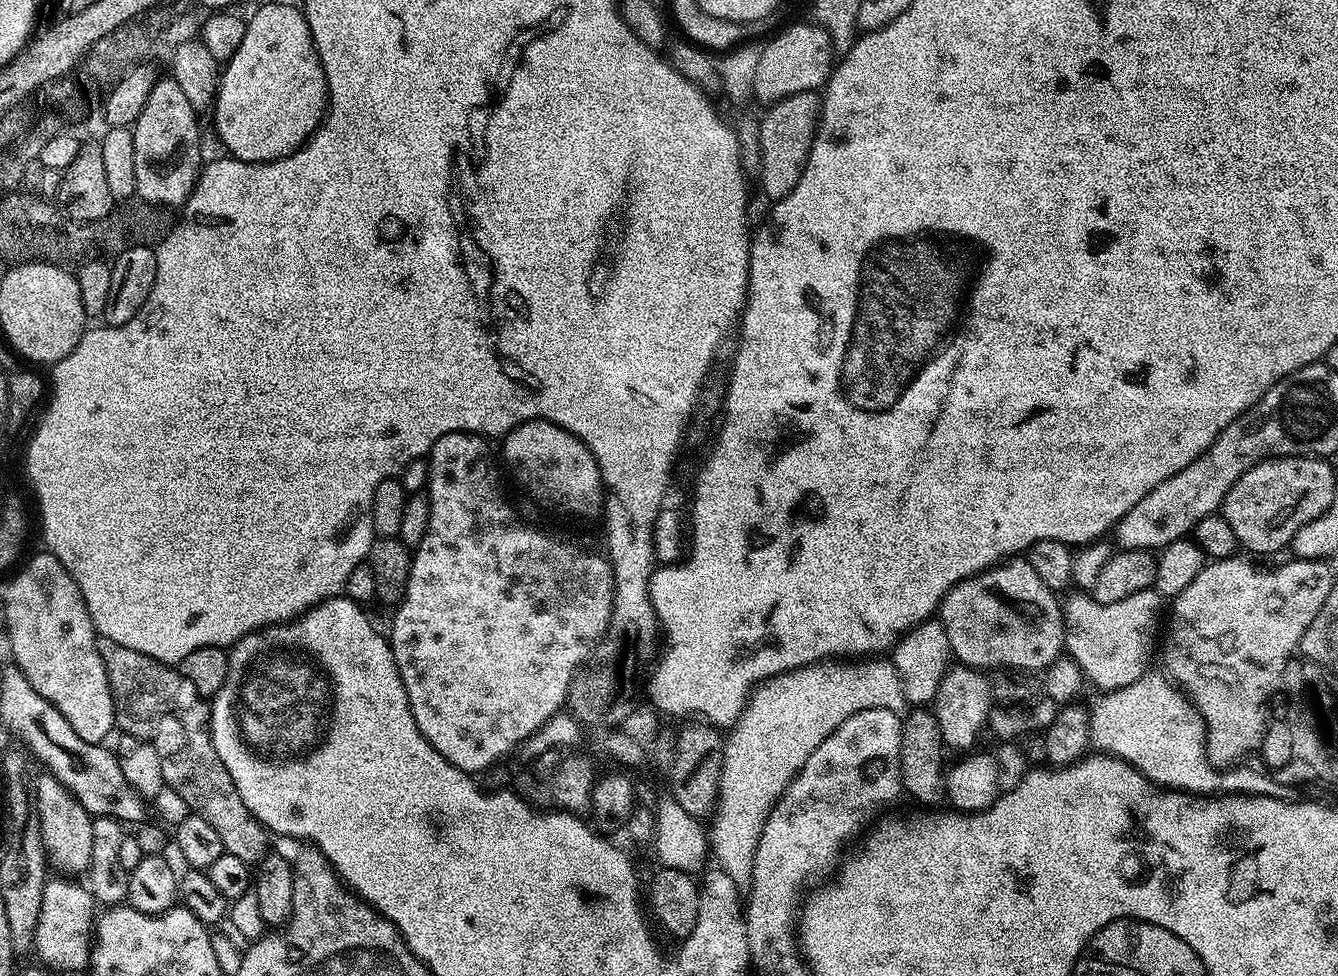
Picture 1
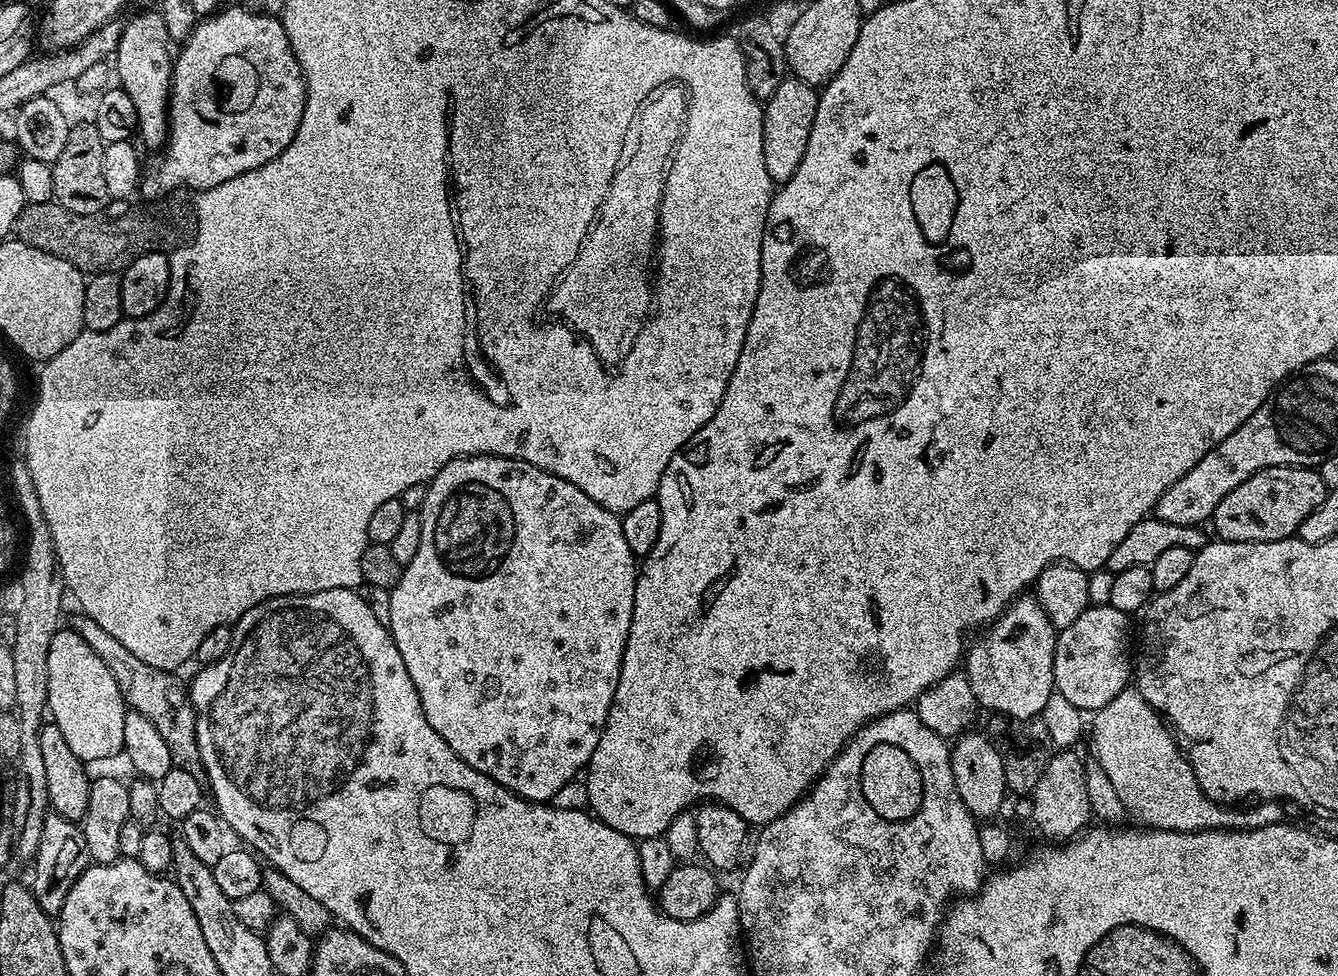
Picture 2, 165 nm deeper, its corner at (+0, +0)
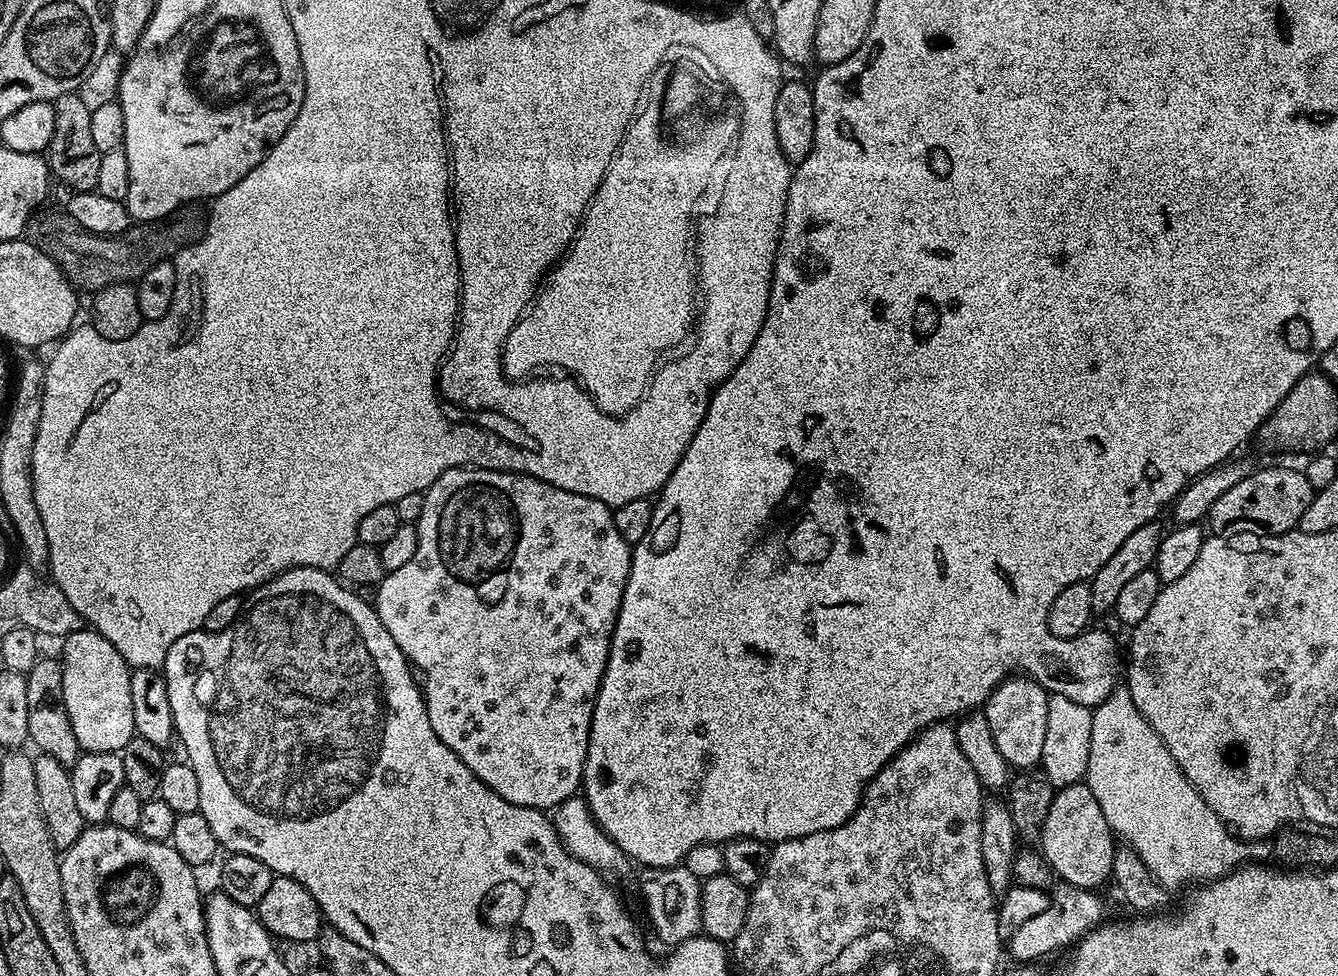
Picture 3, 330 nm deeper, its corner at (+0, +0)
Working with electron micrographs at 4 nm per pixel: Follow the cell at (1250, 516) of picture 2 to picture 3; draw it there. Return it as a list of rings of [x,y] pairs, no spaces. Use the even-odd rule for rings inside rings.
[[[1299,467],[1260,468],[1257,472],[1255,469],[1249,471],[1248,476],[1238,482],[1238,486],[1230,486],[1230,490],[1226,490],[1226,494],[1222,494],[1222,498],[1210,506],[1206,524],[1216,534],[1227,533],[1231,524],[1259,526],[1272,534],[1291,532],[1299,529],[1302,514],[1306,514],[1306,506],[1310,506],[1313,495],[1314,490],[1310,482],[1306,482],[1306,474]]]

